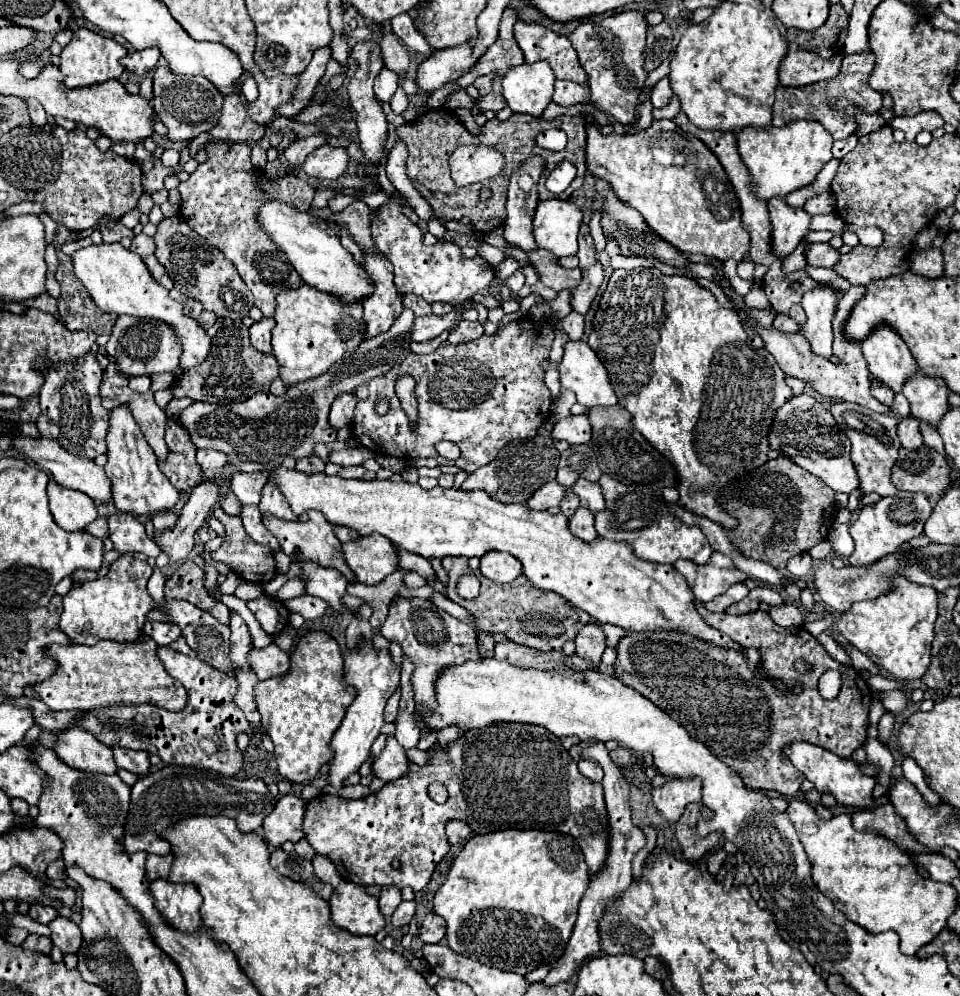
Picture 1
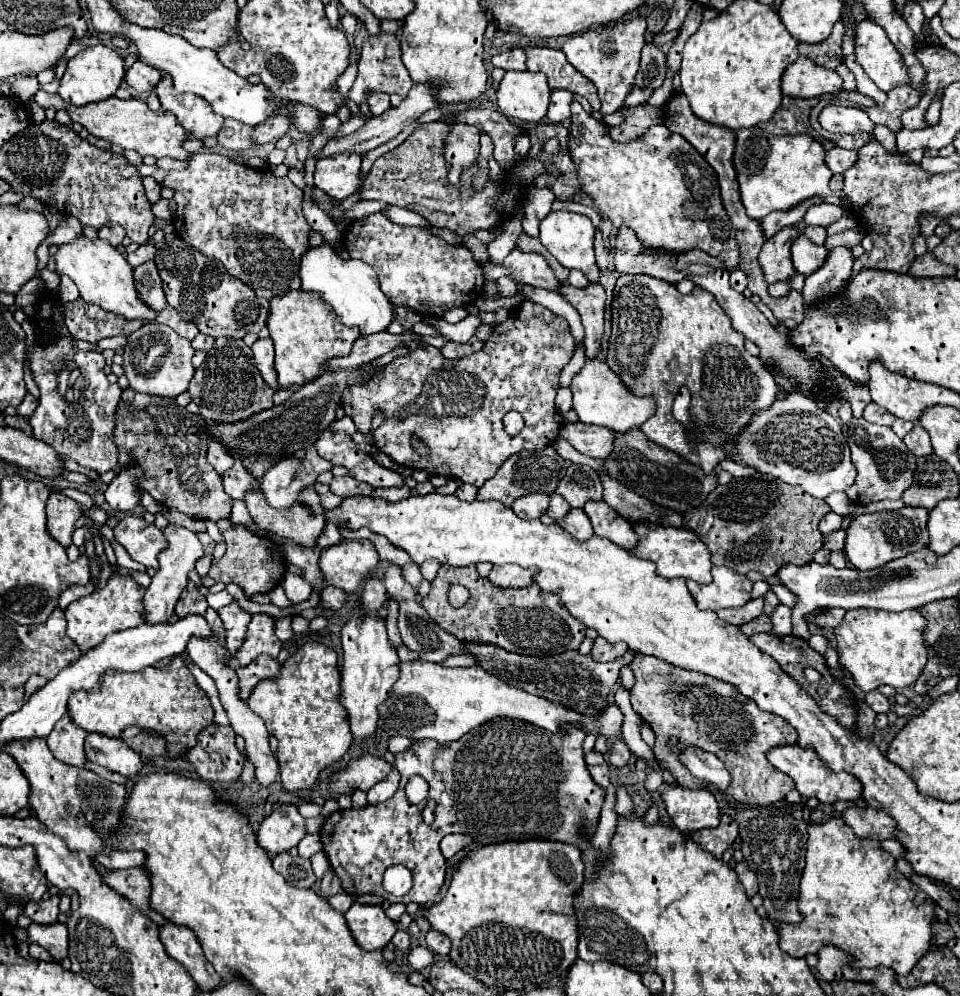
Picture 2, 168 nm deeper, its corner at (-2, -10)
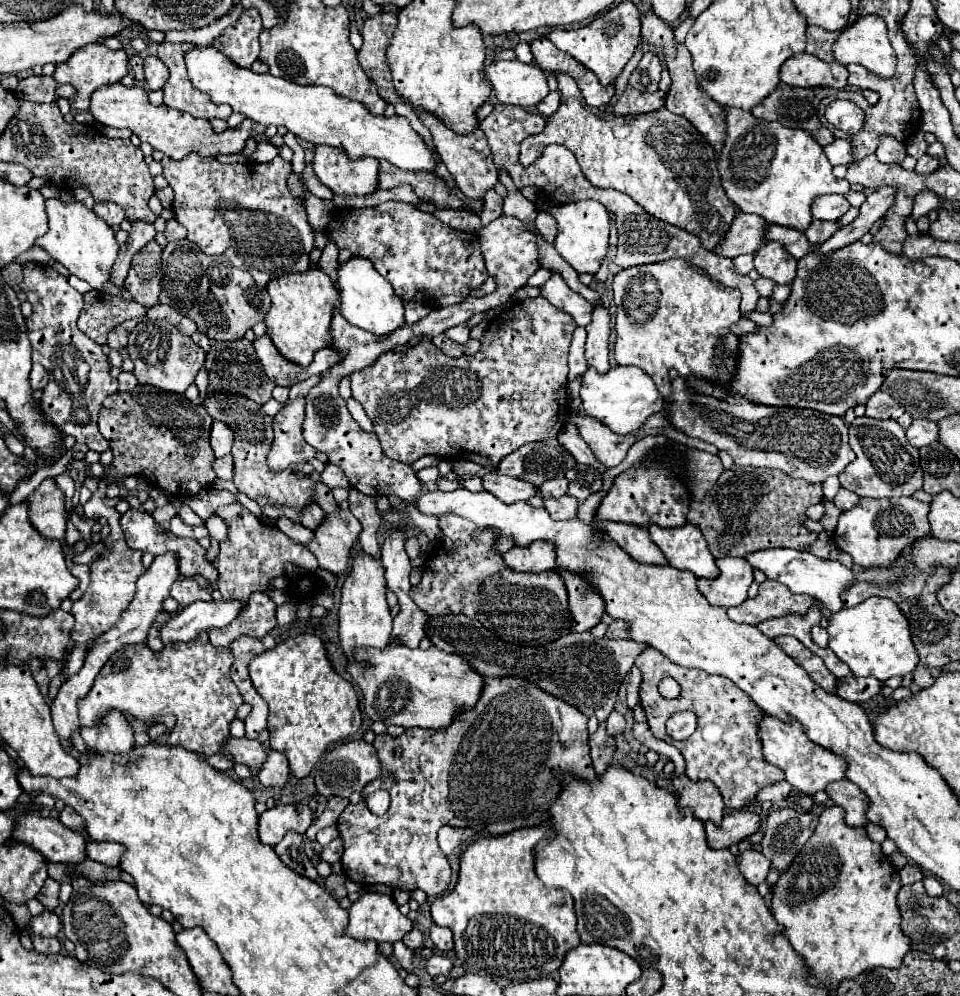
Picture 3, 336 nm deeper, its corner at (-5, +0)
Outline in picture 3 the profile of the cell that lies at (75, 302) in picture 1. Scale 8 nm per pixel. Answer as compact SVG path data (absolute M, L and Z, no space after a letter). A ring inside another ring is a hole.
M91 290L83 298L85 306L79 314L79 328L99 346L107 344L107 334L115 326L131 318L143 318L147 312L147 308L137 302L127 302L121 296L111 296L99 290Z

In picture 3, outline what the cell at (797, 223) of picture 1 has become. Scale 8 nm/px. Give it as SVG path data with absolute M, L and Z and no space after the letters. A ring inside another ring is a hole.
M767 242L755 252L755 268L761 276L773 280L775 284L791 284L797 270L797 260L777 246L777 242Z

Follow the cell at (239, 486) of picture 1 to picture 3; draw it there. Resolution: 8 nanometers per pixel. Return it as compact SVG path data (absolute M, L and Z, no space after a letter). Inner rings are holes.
M227 454L227 456L215 458L213 464L211 464L211 468L213 468L213 472L217 474L217 478L231 480L231 478L233 478L233 456Z

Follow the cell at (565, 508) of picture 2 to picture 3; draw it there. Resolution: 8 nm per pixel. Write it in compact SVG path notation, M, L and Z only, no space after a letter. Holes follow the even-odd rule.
M553 478L539 486L543 498L557 498L567 492L567 478Z

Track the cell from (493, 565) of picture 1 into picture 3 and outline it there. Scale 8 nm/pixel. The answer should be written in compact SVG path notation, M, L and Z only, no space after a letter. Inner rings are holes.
M537 540L529 546L517 546L503 554L505 564L517 572L545 572L555 568L555 548L553 542Z

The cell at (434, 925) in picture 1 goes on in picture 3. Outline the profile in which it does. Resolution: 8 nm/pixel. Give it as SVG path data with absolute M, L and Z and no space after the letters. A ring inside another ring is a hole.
M433 926L429 938L433 940L435 948L441 950L443 954L453 950L453 938L451 938L451 930L449 928L441 928L441 926Z

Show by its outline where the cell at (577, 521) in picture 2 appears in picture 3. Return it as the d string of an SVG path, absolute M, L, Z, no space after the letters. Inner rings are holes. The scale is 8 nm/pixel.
M561 496L561 498L545 498L543 506L549 512L553 520L569 520L577 518L577 500L573 496Z

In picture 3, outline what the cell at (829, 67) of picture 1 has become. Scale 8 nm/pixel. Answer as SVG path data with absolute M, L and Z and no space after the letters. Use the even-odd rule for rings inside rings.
M803 52L791 56L781 66L781 82L789 86L829 86L845 88L847 86L847 68L841 64L827 64L811 54Z

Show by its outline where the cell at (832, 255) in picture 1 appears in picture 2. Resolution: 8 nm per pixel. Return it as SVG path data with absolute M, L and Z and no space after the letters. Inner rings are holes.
M798 236L792 244L792 262L796 272L808 276L810 272L816 272L826 262L828 250L824 246L812 244L806 236Z

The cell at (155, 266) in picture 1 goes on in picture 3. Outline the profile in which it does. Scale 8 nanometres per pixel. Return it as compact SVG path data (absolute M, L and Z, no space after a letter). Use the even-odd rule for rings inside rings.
M153 240L139 254L133 256L129 276L125 278L125 288L135 302L143 306L155 306L161 282L161 252L163 248Z

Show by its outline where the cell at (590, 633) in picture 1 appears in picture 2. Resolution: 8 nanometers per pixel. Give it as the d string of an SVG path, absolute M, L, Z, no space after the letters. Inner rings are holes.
M600 636L594 640L594 646L590 650L590 656L596 660L596 662L612 662L612 660L618 660L622 658L624 654L628 652L628 646L618 642L618 644L610 644L606 640L602 640Z

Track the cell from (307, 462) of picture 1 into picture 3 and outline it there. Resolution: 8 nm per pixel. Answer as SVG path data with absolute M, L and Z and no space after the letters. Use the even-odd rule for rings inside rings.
M337 488L331 492L339 510L325 514L321 524L313 530L313 540L309 540L305 548L315 554L323 570L331 574L343 574L351 558L351 548L361 532L361 524L349 510L347 490Z

